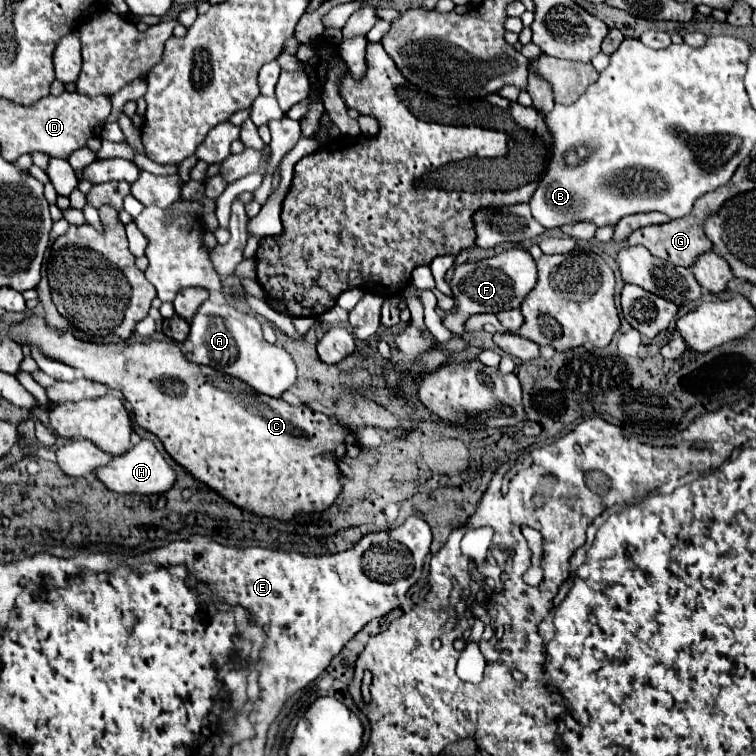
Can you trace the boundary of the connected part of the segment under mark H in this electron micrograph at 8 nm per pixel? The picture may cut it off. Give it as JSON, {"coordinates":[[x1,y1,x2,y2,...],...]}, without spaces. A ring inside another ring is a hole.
{"coordinates":[[141,440,137,446,133,446,123,456,113,458,107,464,107,468,97,468,97,472,93,474,99,482,103,482,109,490,117,494,163,494,175,482,175,472,171,470,171,466,163,460,161,452,149,440]]}

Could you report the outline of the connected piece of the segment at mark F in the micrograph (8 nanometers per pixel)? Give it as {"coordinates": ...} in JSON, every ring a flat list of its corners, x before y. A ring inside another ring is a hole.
{"coordinates":[[511,248,507,252,501,252,493,258,481,260,481,262,467,262,457,266,455,276,451,280,451,290,457,300,457,310,453,314,447,314,443,318,443,326,451,330,457,336,463,336,463,322,471,318,473,314,481,312,501,312,501,310,511,310,519,308,525,296,535,288,537,282,537,266,535,260,527,250,521,248]]}

